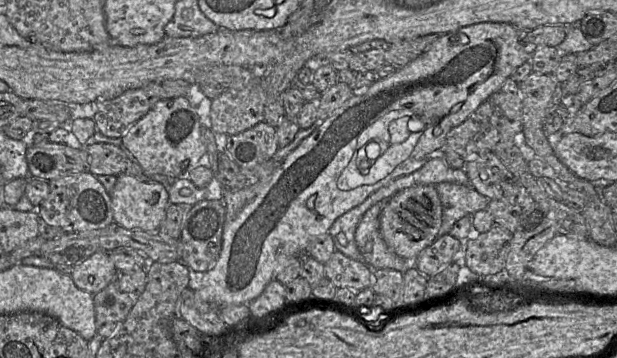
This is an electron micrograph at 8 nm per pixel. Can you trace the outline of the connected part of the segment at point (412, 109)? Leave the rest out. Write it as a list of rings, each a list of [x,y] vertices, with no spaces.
[[[497,22],[477,23],[462,27],[455,32],[440,35],[425,52],[402,69],[396,70],[393,75],[377,79],[367,89],[356,89],[354,87],[353,96],[330,117],[324,120],[296,149],[287,155],[268,179],[245,186],[240,190],[229,190],[229,188],[227,188],[226,181],[218,172],[216,133],[213,132],[212,129],[207,129],[202,126],[202,139],[207,149],[207,155],[204,162],[214,173],[214,177],[211,181],[213,189],[211,198],[222,198],[226,211],[221,251],[216,263],[208,271],[198,274],[199,288],[194,290],[194,307],[199,311],[208,311],[211,308],[216,308],[216,306],[221,305],[249,304],[262,293],[267,284],[276,277],[281,269],[289,265],[294,259],[300,258],[301,255],[306,252],[306,248],[312,239],[327,233],[337,218],[361,204],[376,190],[386,186],[399,177],[417,171],[428,161],[428,159],[439,154],[445,146],[448,133],[464,122],[481,103],[510,77],[518,66],[529,60],[530,48],[523,42],[522,36],[523,33],[512,24]]]

